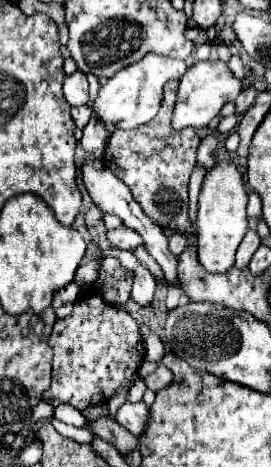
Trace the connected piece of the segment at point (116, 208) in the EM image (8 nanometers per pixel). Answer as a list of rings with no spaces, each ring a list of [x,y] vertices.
[[[92,159],[92,161],[84,161],[82,163],[82,177],[84,177],[84,183],[86,183],[86,189],[92,197],[94,203],[98,203],[98,207],[102,207],[104,213],[112,213],[112,215],[118,215],[126,227],[138,231],[144,239],[144,245],[146,245],[146,251],[158,261],[158,265],[162,267],[164,275],[166,275],[166,281],[168,285],[176,283],[178,281],[178,271],[176,271],[176,257],[170,255],[168,251],[168,239],[164,237],[164,231],[160,225],[156,225],[144,211],[142,207],[138,205],[138,201],[132,197],[132,191],[104,165],[104,161],[100,159]]]

